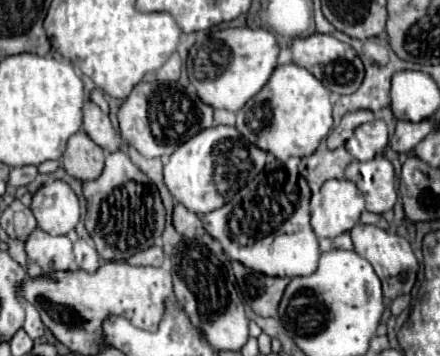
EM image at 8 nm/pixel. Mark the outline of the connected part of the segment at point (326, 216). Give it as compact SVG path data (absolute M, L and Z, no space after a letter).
M355 157L351 159L351 163L345 167L343 179L325 181L319 193L312 194L310 198L310 224L313 231L317 233L317 237L337 237L341 233L351 231L359 223L359 215L365 209L365 201L353 183L361 177L361 174L357 172L357 161L359 159L355 159Z

